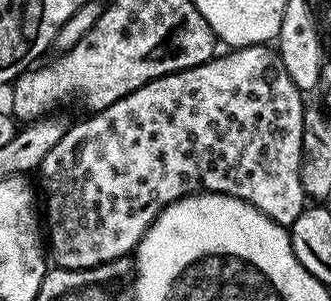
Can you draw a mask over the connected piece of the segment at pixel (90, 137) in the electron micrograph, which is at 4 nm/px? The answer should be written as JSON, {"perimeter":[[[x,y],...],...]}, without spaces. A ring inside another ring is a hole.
{"perimeter":[[[269,44],[264,45],[243,45],[235,48],[233,51],[226,51],[226,54],[216,55],[211,61],[204,62],[203,65],[197,65],[191,69],[181,69],[175,73],[169,73],[163,77],[152,79],[144,87],[140,87],[136,91],[132,91],[128,95],[124,95],[124,99],[120,99],[116,103],[109,105],[107,109],[100,109],[91,112],[90,117],[86,117],[83,121],[78,121],[67,128],[66,134],[60,139],[60,143],[56,143],[56,147],[52,147],[52,151],[48,151],[48,155],[44,155],[42,164],[38,166],[37,176],[42,176],[42,189],[40,185],[40,193],[46,196],[46,213],[44,209],[44,233],[48,238],[48,257],[57,268],[60,269],[91,269],[97,265],[103,265],[109,261],[115,261],[121,257],[130,257],[137,250],[138,244],[142,241],[142,236],[148,231],[148,227],[157,219],[162,210],[167,209],[173,201],[179,201],[182,197],[188,197],[192,193],[223,193],[229,197],[235,197],[241,201],[246,201],[252,207],[256,207],[264,215],[268,215],[268,219],[272,219],[278,225],[289,227],[294,220],[302,214],[303,209],[307,208],[308,198],[304,187],[300,183],[300,163],[302,162],[302,110],[304,108],[303,90],[296,87],[296,83],[292,83],[292,79],[288,76],[288,71],[284,71],[284,63],[279,59],[277,52]]]}

